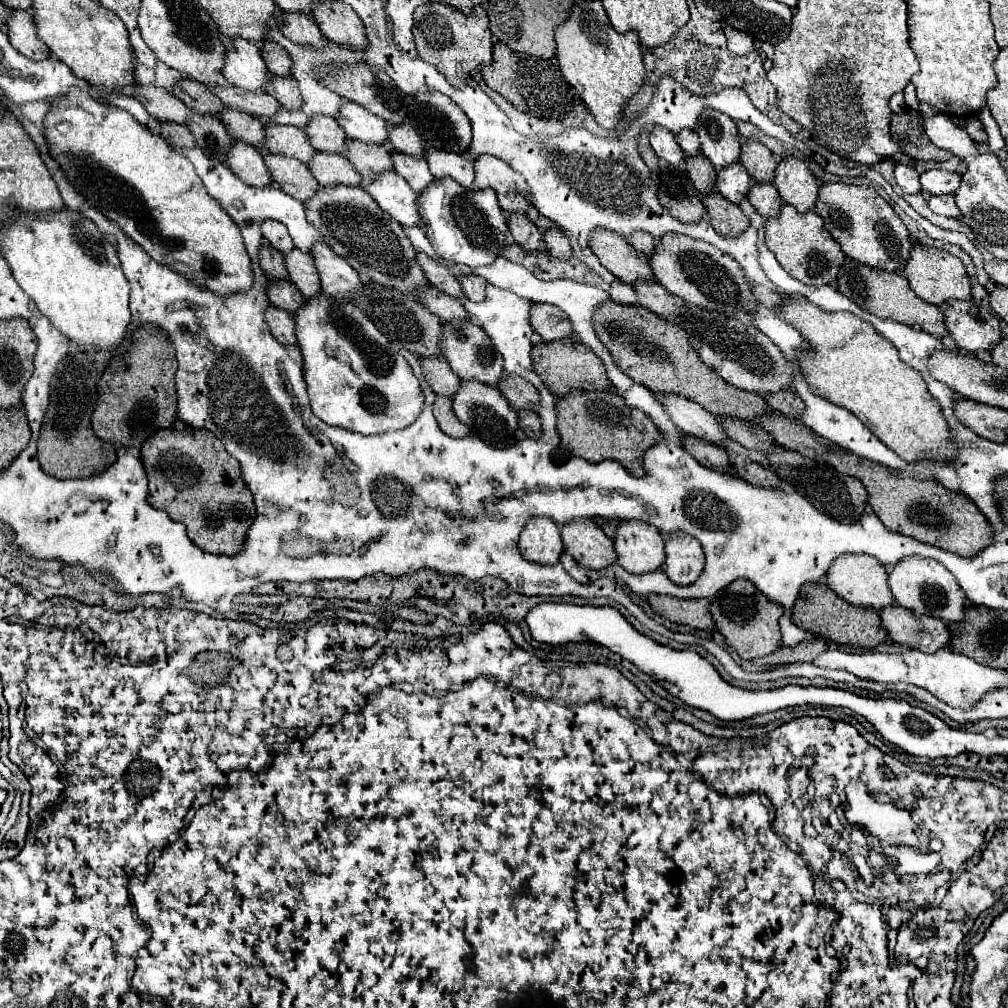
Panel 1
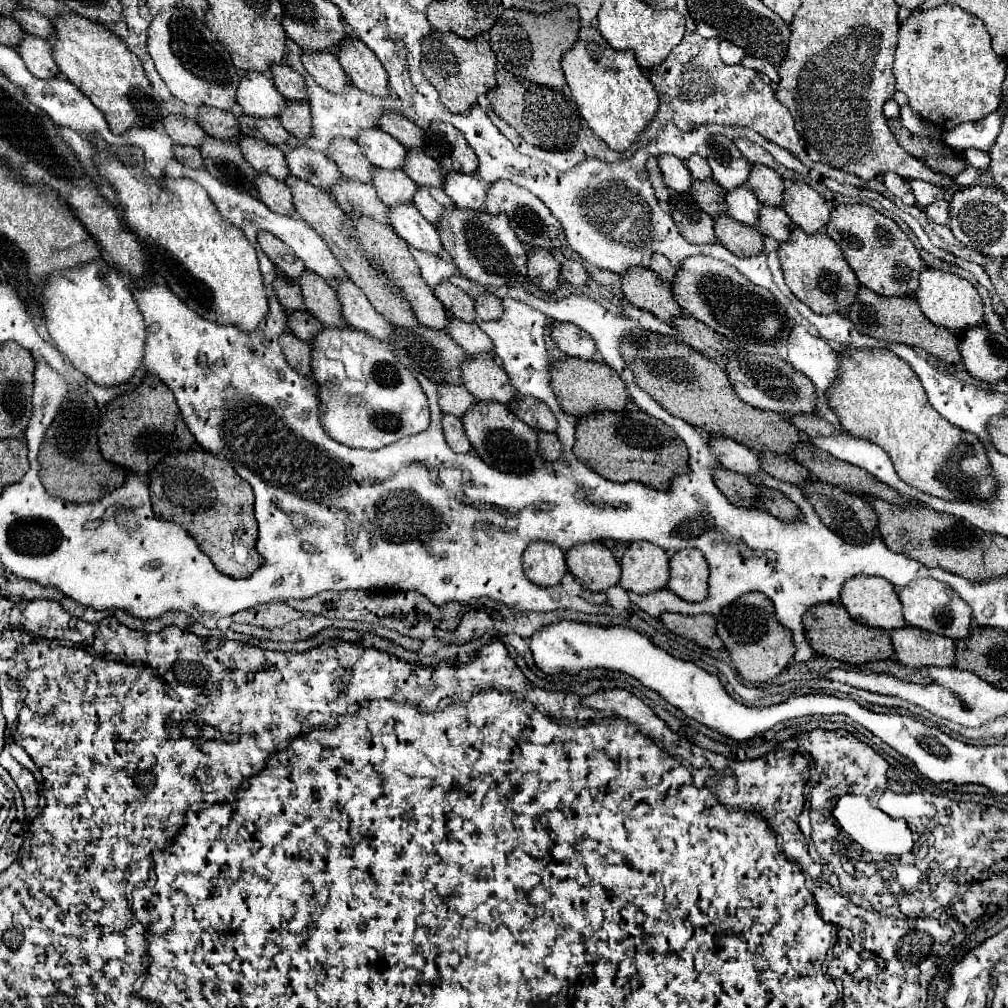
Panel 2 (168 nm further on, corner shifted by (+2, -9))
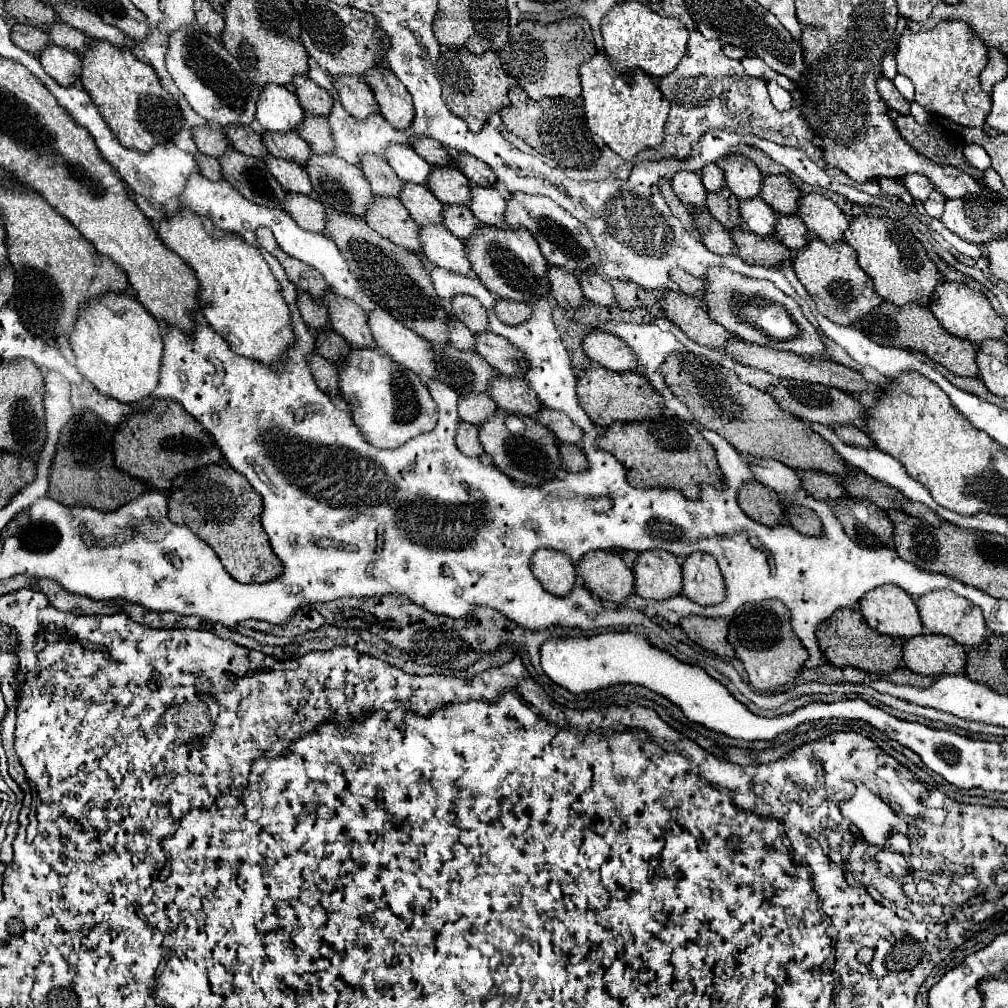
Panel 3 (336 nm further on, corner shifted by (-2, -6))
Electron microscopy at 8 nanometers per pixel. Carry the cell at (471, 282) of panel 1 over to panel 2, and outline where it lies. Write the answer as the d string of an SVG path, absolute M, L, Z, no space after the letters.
M483 293L483 295L475 297L475 313L479 319L483 319L483 321L499 319L501 311L503 311L501 299L495 297L493 293Z

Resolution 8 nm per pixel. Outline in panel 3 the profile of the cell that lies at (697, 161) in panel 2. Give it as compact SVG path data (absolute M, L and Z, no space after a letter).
M717 164L705 166L705 168L703 168L703 174L701 174L701 180L703 180L703 186L705 186L709 192L719 192L719 190L725 186L723 170L721 170Z

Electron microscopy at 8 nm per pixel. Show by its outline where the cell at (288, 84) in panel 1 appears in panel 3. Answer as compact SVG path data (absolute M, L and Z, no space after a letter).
M307 114L305 120L299 124L297 132L311 146L315 154L333 154L335 140L333 140L333 132L329 128L327 118Z

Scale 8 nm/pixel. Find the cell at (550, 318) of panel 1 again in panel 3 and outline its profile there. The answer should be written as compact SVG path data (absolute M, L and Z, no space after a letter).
M591 332L583 342L583 350L593 362L605 366L607 370L625 372L639 368L633 350L621 338L607 332Z

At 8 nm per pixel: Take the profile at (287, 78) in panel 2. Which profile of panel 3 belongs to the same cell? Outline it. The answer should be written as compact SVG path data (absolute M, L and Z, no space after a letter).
M295 76L293 90L295 90L295 94L297 94L297 98L307 114L329 116L329 112L333 108L333 98L325 88L317 86L307 76Z

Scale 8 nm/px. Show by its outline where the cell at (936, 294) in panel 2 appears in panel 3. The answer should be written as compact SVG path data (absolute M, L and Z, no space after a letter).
M941 282L939 288L935 288L935 292L931 296L929 310L933 312L933 316L941 322L941 326L949 334L969 340L973 344L983 344L985 340L1003 340L1005 338L1005 320L991 308L985 294L971 290L965 284Z

